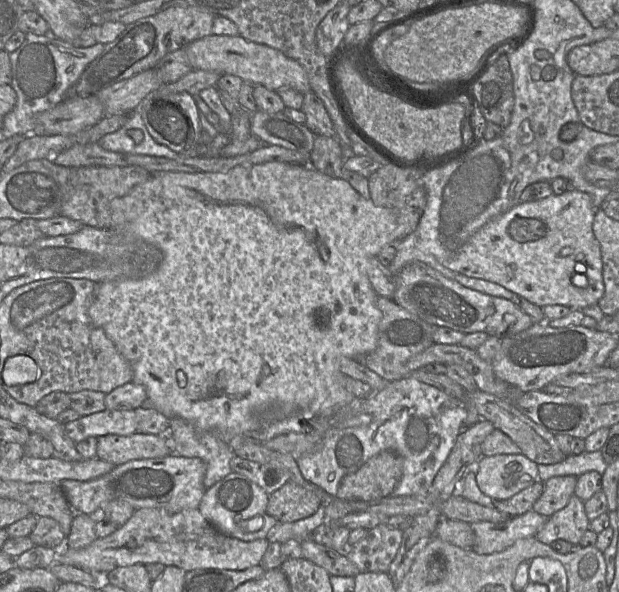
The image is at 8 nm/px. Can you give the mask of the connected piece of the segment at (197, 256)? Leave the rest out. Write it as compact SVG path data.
M270 161L259 164L238 165L227 172L202 172L187 173L164 171L153 173L145 182L134 187L128 194L115 198L110 203L110 213L112 220L112 229L122 233L128 233L133 237L158 248L162 253L162 260L158 268L147 276L139 278L124 278L119 280L102 282L98 285L96 296L89 308L89 316L92 323L104 330L107 337L114 343L117 350L130 363L133 370L132 381L142 385L149 399L152 400L154 408L165 415L167 418L179 417L191 423L200 432L212 432L219 436L226 444L238 435L252 435L263 427L272 423L281 421L285 418L296 416L303 423L303 429L299 432L288 432L275 436L264 442L272 450L291 454L296 460L301 456L311 452L324 439L325 435L332 429L346 427L362 427L370 424L372 417L368 413L360 411L360 399L356 398L351 392L344 387L344 373L340 369L340 359L347 357L360 360L365 355L373 352L378 345L378 326L382 319L382 312L376 304L377 293L372 287L367 274L369 259L376 257L383 247L396 243L396 214L390 208L376 206L371 199L363 198L347 181L342 178L333 178L311 166L302 166L286 162Z

